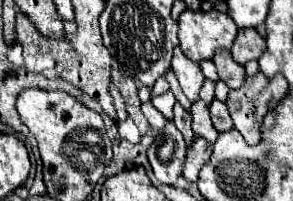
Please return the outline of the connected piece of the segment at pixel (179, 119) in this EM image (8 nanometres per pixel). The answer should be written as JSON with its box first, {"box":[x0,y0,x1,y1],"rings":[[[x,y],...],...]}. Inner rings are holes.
{"box":[174,104,194,146],"rings":[[[174,104],[174,124],[182,132],[186,144],[190,146],[194,142],[194,132],[192,132],[192,116],[188,110],[184,110],[180,104]]]}

